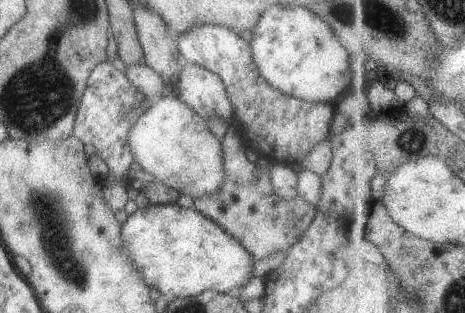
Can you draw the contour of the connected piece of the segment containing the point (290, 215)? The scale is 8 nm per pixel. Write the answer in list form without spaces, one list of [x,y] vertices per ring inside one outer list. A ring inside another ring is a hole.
[[[233,124],[227,126],[223,140],[219,143],[223,152],[223,182],[217,192],[194,198],[194,208],[235,238],[254,260],[284,252],[309,226],[316,210],[299,196],[287,200],[273,192],[268,171],[247,161],[247,146]]]

